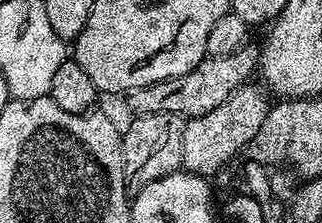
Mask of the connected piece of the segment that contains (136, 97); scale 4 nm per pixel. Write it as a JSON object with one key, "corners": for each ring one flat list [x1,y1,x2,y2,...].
{"corners":[[246,44,241,46,231,56,206,56,202,62,191,72,183,76,168,78,162,82,156,82,150,86,144,86,138,90,130,90,127,95,129,106,133,109,134,115,138,114,177,114,186,120,195,116,203,116,203,112,211,112,211,108,223,104,231,92,246,85,249,78,254,77,261,60,260,45]]}

